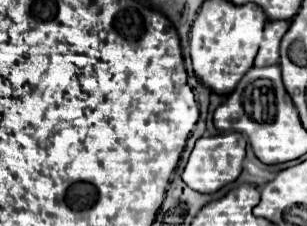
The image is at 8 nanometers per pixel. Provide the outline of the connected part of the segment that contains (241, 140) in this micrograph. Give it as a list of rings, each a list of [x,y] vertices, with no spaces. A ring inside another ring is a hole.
[[[230,131],[226,135],[214,135],[214,137],[200,137],[190,153],[190,159],[184,167],[182,179],[188,187],[192,187],[198,193],[214,193],[220,187],[236,181],[236,177],[242,171],[242,161],[246,155],[246,137],[242,133]]]

